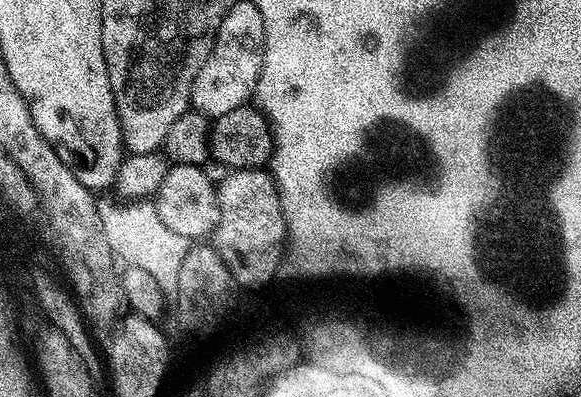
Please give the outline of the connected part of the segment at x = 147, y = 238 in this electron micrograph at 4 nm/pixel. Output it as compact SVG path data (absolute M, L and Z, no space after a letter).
M152 201L118 202L103 204L101 209L105 236L112 248L113 255L122 263L135 263L148 270L157 279L157 284L168 303L175 303L178 298L177 280L183 258L193 245L187 235L174 233L165 226L157 215Z

